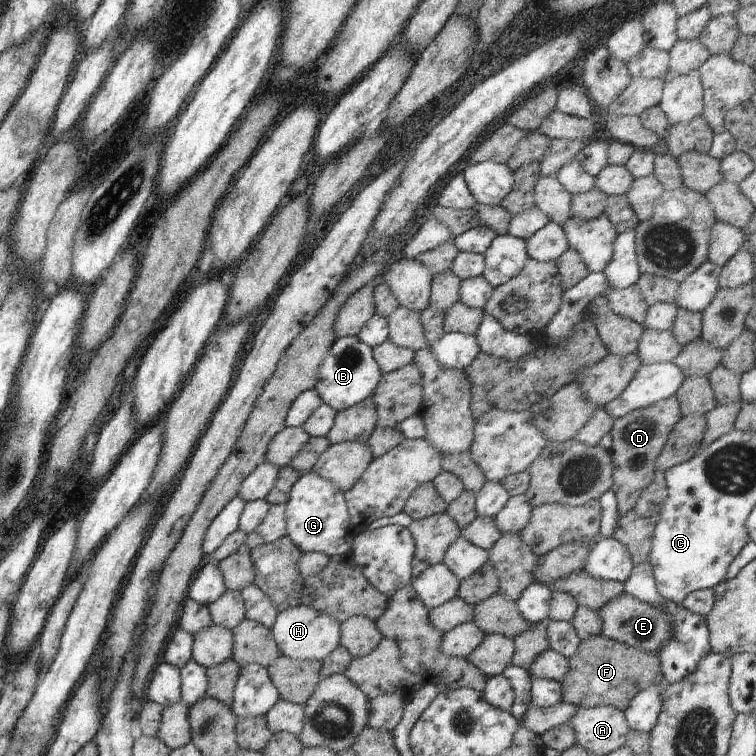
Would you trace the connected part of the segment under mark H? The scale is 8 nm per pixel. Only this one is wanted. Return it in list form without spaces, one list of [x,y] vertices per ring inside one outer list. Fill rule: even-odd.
[[[304,605],[294,606],[277,613],[271,631],[281,654],[298,660],[323,661],[330,656],[330,652],[340,642],[340,623],[327,614]]]

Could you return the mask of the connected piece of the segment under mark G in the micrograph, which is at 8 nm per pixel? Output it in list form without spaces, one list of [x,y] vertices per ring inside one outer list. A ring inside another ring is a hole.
[[[313,471],[301,475],[290,490],[285,515],[286,534],[302,552],[322,553],[330,558],[350,552],[356,529],[351,523],[344,492],[336,490],[330,480]]]

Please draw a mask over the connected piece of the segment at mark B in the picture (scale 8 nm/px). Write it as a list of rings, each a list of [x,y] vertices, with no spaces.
[[[358,337],[339,338],[332,343],[326,358],[322,361],[314,390],[318,392],[324,404],[341,411],[370,397],[382,375],[371,346],[364,344]]]

